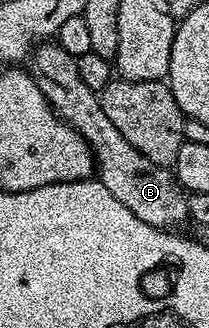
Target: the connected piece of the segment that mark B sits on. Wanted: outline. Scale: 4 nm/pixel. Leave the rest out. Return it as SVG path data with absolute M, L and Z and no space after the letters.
M44 40L33 49L31 62L36 82L44 93L44 99L51 104L52 111L67 126L77 130L92 149L98 181L117 200L122 200L122 204L126 204L126 208L130 208L138 220L146 220L146 224L168 230L176 228L179 222L187 223L188 194L177 182L175 173L169 167L146 160L146 156L142 156L142 152L138 152L138 148L134 148L134 144L130 144L130 140L126 140L126 136L122 136L122 132L110 124L110 116L102 112L99 93L90 89L86 80L78 76L78 64L70 52L62 49L55 40Z

